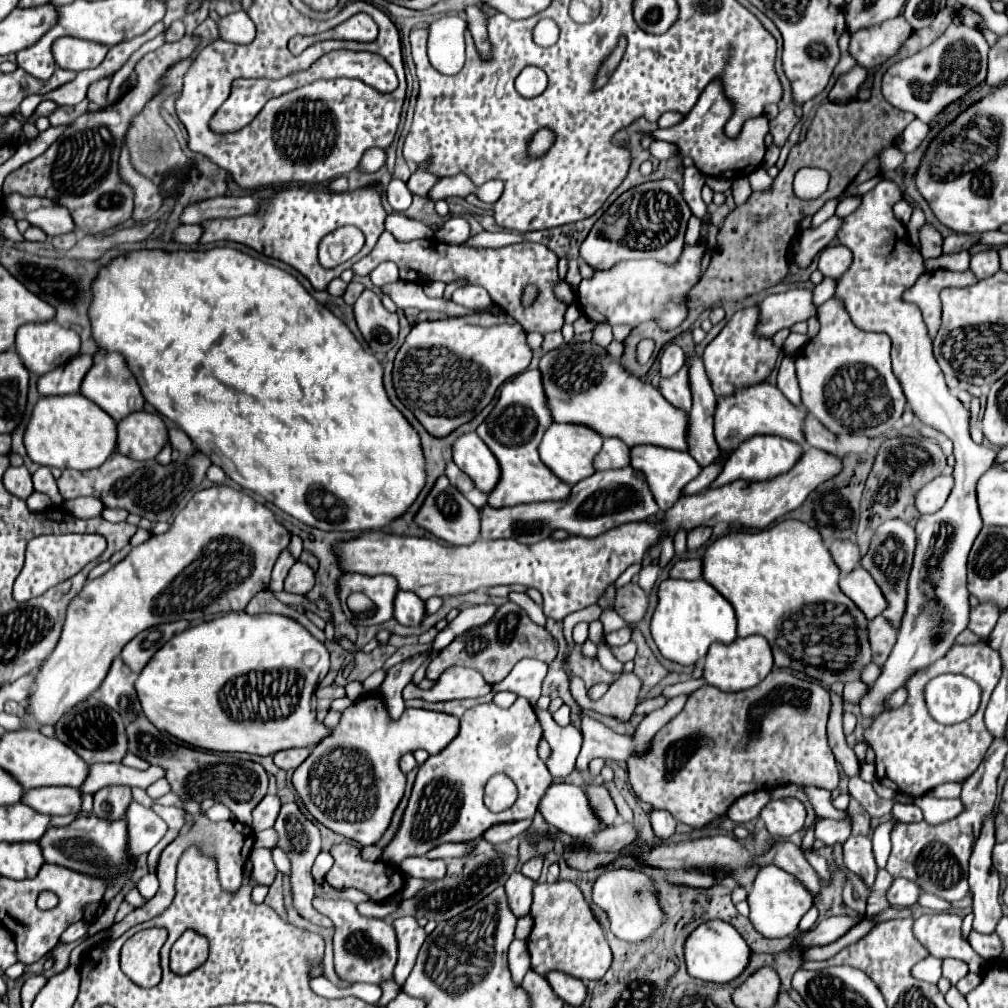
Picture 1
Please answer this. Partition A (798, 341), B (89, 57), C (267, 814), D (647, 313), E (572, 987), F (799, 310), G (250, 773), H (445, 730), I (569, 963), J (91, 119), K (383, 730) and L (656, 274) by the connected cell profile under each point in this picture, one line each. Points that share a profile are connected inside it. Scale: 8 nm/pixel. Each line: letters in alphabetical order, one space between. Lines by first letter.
A
B
C
D L
E
F
G
H K
I
J

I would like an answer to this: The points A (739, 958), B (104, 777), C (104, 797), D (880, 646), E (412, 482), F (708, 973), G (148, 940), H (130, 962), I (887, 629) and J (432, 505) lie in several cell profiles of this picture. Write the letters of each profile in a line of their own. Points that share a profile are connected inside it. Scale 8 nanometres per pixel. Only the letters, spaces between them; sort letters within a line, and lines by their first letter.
A F
B
C
D I
E
G H
J

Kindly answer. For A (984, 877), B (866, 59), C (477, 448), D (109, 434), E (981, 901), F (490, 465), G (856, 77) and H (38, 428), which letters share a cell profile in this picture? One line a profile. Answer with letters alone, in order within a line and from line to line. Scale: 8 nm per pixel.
A E
B
C F
D H
G

